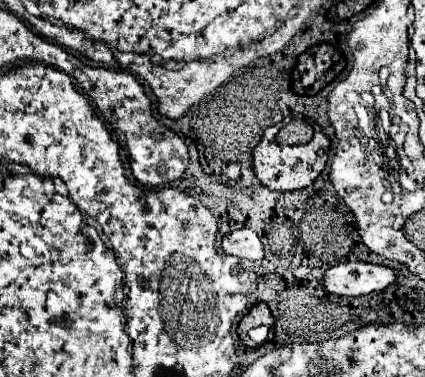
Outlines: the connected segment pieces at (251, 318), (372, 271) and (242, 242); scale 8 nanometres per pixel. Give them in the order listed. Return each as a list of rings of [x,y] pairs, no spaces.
[[[265,302],[255,304],[255,306],[241,318],[241,322],[239,322],[239,326],[237,326],[237,334],[239,334],[241,342],[243,342],[245,346],[249,346],[249,348],[257,348],[257,346],[259,346],[257,342],[253,342],[253,340],[247,336],[247,332],[249,332],[251,328],[255,328],[255,326],[269,326],[269,328],[273,328],[273,316],[271,316],[271,310],[269,310],[269,306],[267,306]]]
[[[343,262],[331,266],[323,276],[323,288],[335,296],[365,296],[385,290],[395,282],[395,272],[365,262]]]
[[[241,228],[241,230],[227,234],[221,242],[221,248],[225,254],[231,254],[231,256],[237,256],[243,260],[261,260],[263,258],[261,238],[249,228]]]

